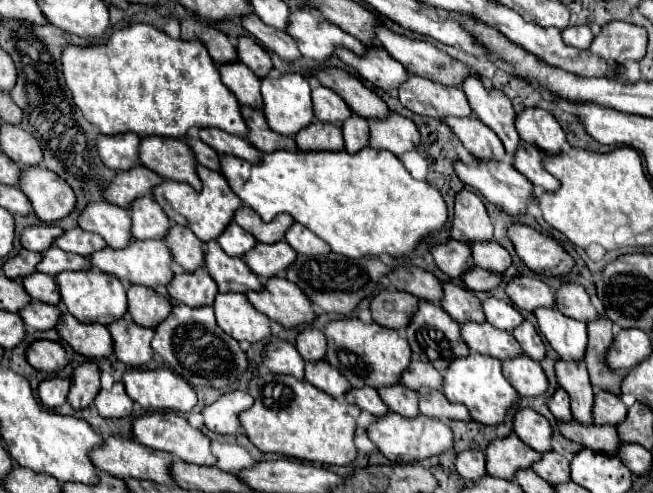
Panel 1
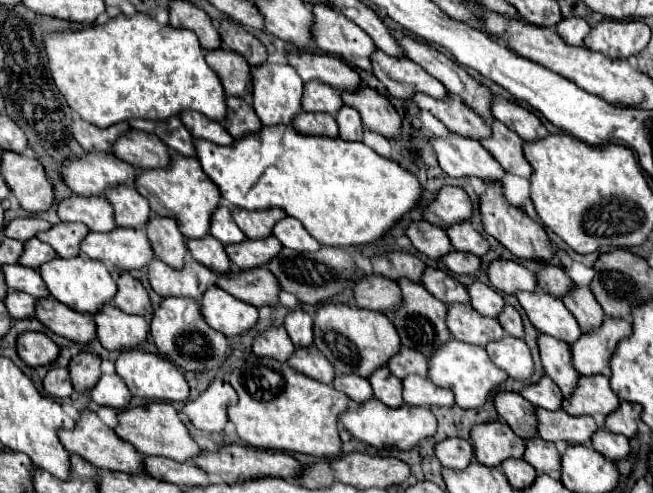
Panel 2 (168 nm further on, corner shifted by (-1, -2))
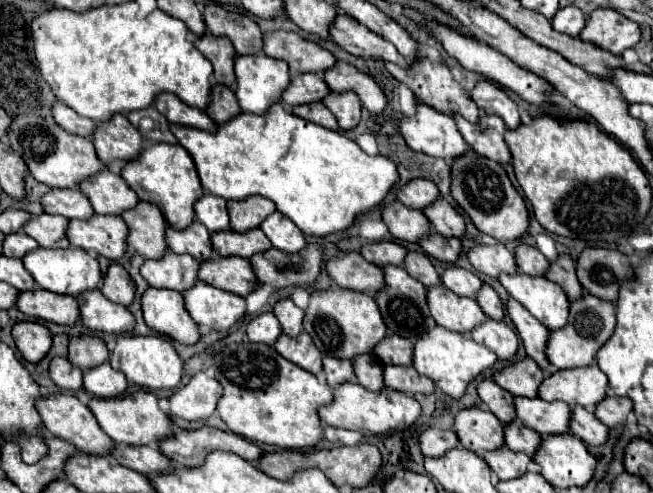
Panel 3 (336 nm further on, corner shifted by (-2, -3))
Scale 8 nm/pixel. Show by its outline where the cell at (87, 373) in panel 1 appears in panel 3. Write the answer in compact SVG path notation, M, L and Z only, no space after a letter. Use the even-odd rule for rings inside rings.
M82 336L76 342L70 342L68 360L76 368L82 368L82 372L100 366L108 360L108 348L102 342L102 338L96 336Z

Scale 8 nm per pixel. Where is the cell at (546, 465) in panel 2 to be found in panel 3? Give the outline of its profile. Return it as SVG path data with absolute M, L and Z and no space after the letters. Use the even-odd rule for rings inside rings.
M512 422L506 428L506 446L512 452L522 452L528 456L534 456L538 452L538 444L542 444L542 436L530 428L526 428L520 422Z

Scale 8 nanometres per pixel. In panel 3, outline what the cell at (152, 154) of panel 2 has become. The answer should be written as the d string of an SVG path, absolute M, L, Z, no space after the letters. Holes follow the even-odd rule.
M114 116L112 120L98 124L92 142L104 164L112 164L116 160L130 162L144 150L144 140L138 128L134 128L126 116Z

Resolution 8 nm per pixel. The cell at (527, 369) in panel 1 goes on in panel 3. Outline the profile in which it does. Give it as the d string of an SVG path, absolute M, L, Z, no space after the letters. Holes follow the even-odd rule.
M488 320L472 330L472 340L490 348L500 360L514 360L520 340L506 322Z

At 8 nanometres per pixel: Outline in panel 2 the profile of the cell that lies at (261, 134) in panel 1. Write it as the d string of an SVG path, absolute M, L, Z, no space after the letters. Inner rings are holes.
M225 97L227 117L225 129L233 139L243 137L245 133L257 133L261 129L261 121L257 119L253 107L241 97Z

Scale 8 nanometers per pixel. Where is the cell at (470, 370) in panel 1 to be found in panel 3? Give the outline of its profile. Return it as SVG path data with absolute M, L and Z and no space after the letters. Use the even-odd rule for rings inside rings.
M432 328L430 332L426 332L424 336L418 338L418 342L414 344L414 368L432 378L434 384L448 396L452 398L462 398L466 394L468 384L480 376L486 368L492 368L496 364L496 356L494 352L490 352L486 346L476 344L470 336L458 334L458 332L450 332L446 328Z

